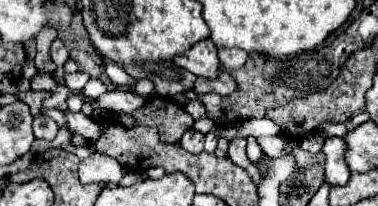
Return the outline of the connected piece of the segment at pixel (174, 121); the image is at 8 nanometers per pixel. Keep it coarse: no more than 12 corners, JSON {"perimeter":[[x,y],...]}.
{"perimeter":[[155,95],[133,115],[157,127],[163,143],[179,143],[193,117],[173,103],[155,107]]}

